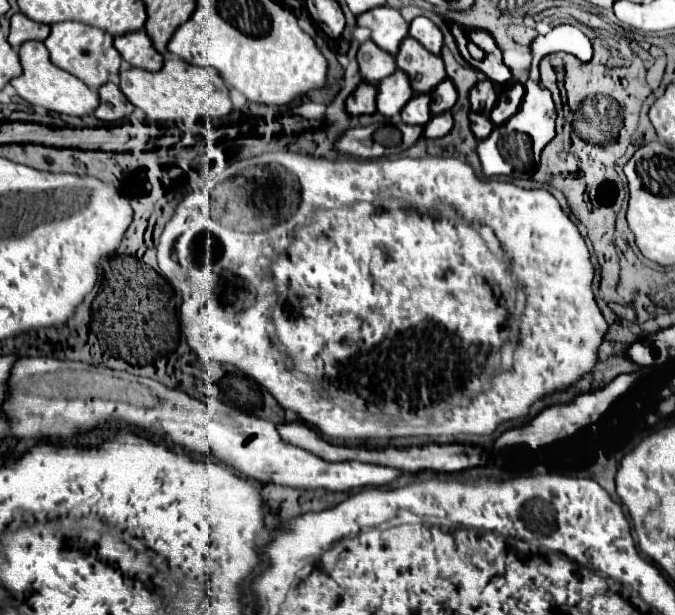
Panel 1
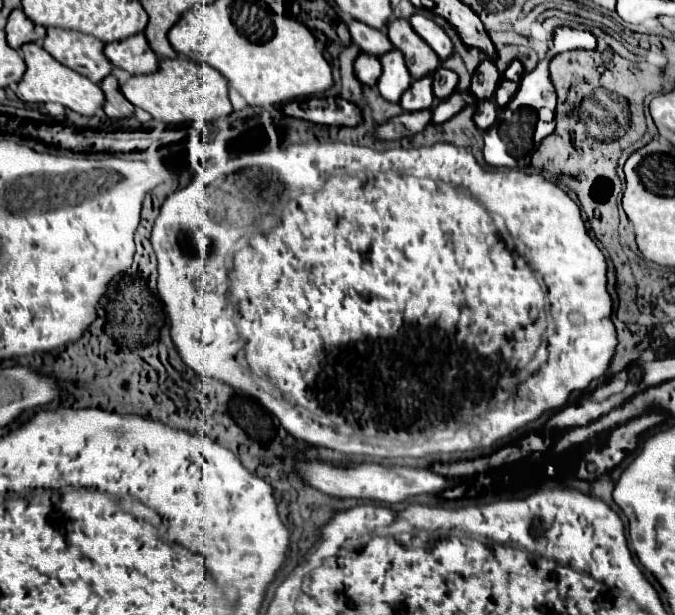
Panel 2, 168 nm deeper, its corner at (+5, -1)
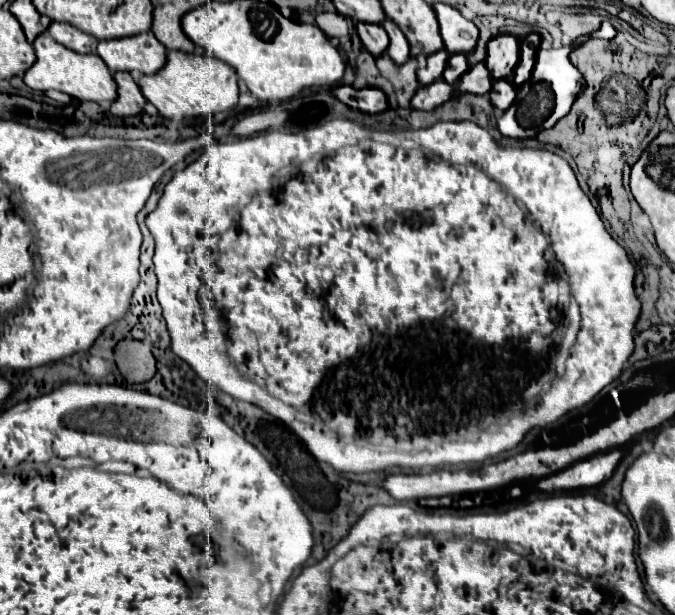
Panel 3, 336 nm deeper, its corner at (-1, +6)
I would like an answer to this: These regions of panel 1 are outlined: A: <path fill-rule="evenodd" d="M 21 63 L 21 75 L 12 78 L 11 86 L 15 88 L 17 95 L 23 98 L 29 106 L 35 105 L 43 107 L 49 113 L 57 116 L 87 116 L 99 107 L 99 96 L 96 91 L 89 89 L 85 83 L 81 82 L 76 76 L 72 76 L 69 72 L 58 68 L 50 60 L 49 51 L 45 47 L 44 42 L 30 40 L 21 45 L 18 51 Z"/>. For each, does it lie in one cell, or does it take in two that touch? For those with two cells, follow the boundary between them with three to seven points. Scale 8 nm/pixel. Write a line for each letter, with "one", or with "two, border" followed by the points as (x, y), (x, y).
A: one

